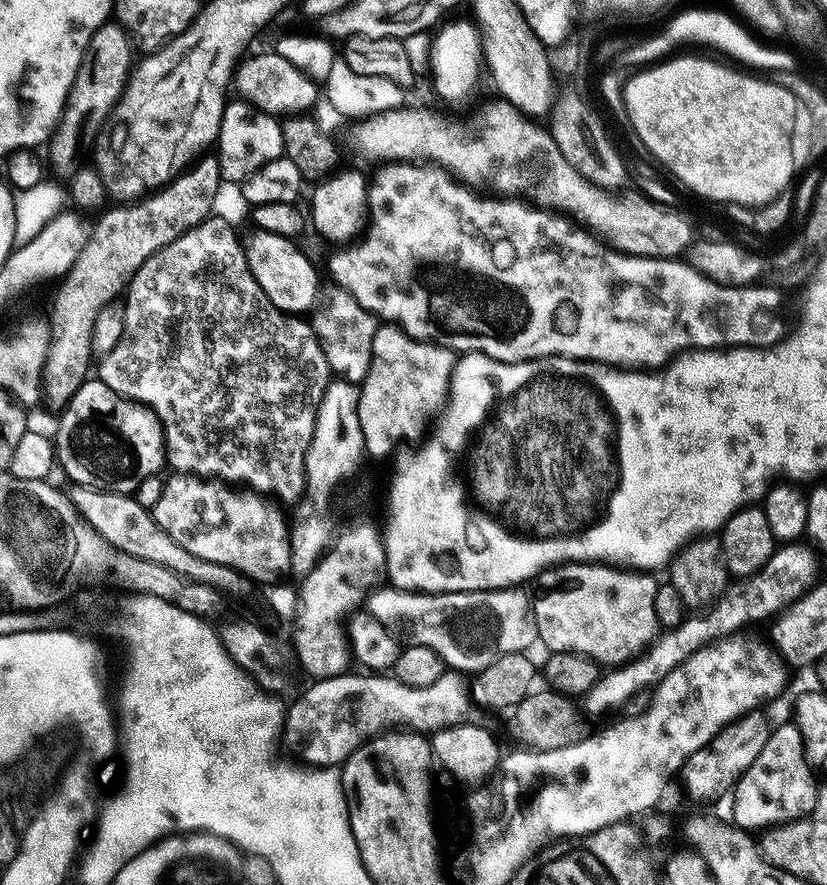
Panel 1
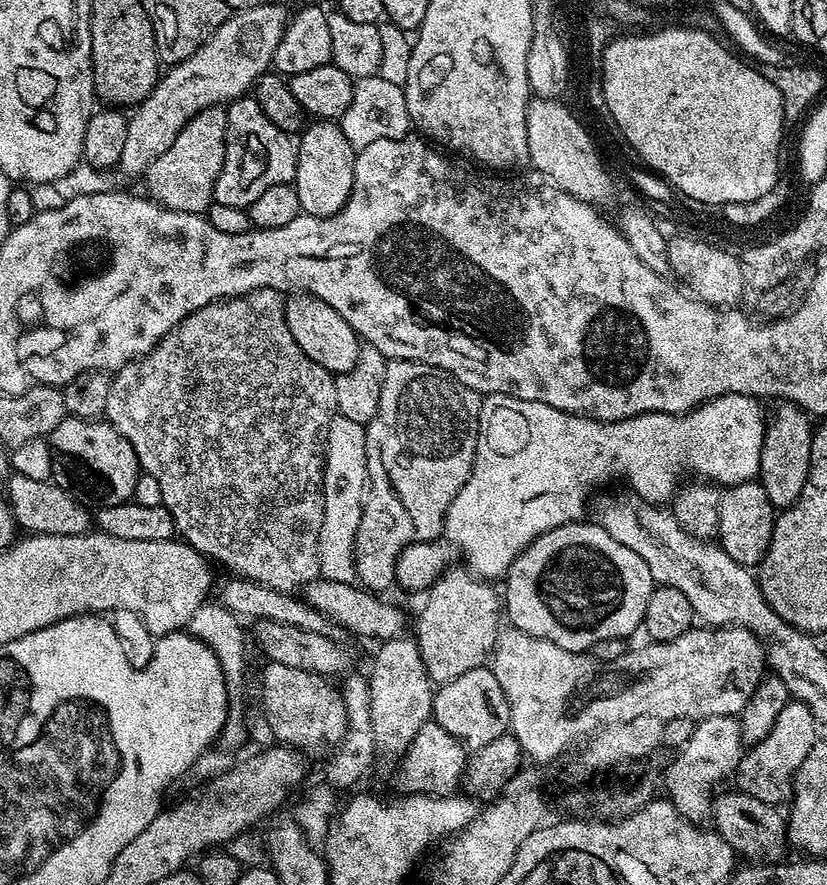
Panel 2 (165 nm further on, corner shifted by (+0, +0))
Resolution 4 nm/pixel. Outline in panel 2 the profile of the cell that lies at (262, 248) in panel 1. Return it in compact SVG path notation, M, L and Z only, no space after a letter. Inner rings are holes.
M292 294L285 299L284 317L286 326L290 326L290 334L294 334L294 342L298 342L302 354L318 362L318 366L326 371L333 374L349 372L354 362L358 362L362 341L350 326L350 322L346 322L346 318L342 318L342 314L334 310L334 306L326 306L326 302L322 302L317 296Z

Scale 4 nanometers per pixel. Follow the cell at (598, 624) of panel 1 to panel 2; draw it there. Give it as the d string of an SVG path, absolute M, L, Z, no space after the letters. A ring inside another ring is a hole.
M570 522L539 536L509 566L502 587L502 604L507 619L508 616L512 619L509 620L511 627L534 638L554 642L554 646L562 646L562 650L581 654L587 653L598 642L606 642L606 638L622 640L631 637L631 632L644 623L646 602L650 602L654 587L646 562L642 562L634 550L622 546L622 542L614 542L599 522L588 523Z

